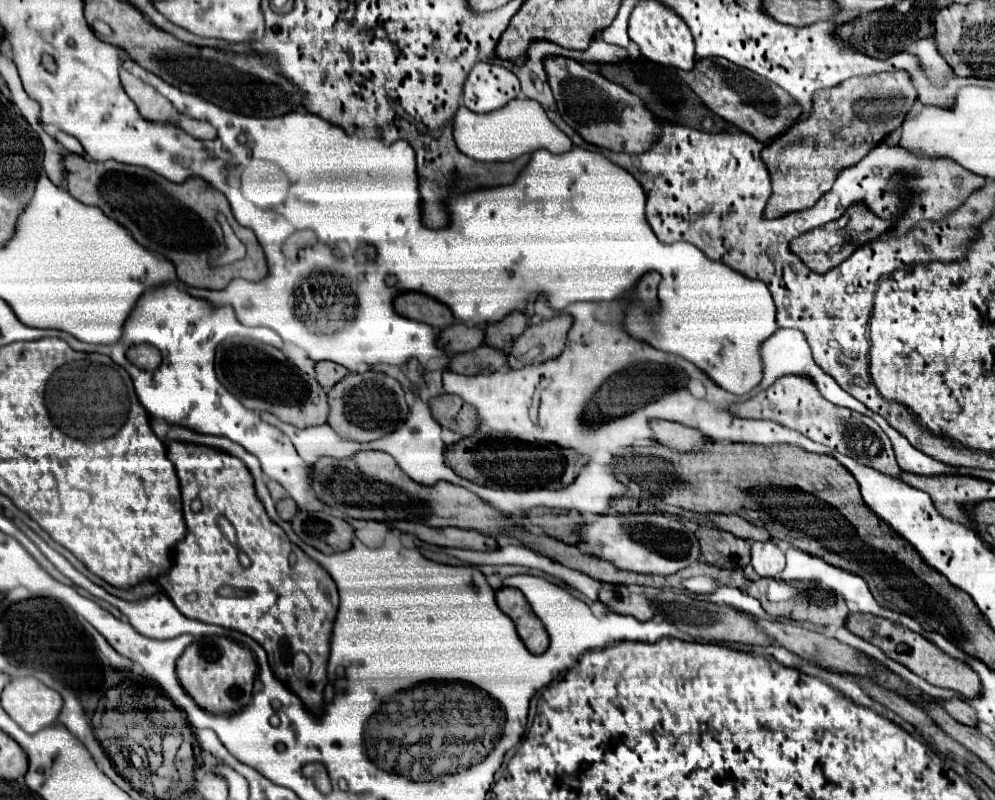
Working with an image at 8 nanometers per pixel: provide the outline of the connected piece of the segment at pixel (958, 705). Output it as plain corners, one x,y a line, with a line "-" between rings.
961,698
945,700
943,708
961,724
967,724
967,726
977,726
979,724
977,712
973,712
973,708
969,708
969,704
965,700
961,700

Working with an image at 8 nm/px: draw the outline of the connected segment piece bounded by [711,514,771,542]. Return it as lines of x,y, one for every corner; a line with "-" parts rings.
715,514
715,516
711,516
711,522
715,522
719,528
723,528
723,530
727,530
733,536
743,538
743,540
761,540
761,542
771,540
771,536
769,536
769,532
765,528
759,528
759,526
743,520
741,516

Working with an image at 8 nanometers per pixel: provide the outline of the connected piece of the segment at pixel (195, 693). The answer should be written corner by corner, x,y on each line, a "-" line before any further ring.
211,636
193,642
177,658
177,678
181,680
185,692
193,696
197,706
217,716
231,716
241,712
241,708
249,706
255,672
257,672
257,662
253,658
253,652
225,636

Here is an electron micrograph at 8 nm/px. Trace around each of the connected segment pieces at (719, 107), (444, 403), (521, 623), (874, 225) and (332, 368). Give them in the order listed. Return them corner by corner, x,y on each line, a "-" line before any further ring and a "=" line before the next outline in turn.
725,58
699,60
695,64
695,70
679,72
679,76
717,116
721,116
723,120
731,122
733,126
737,126
739,130
751,134
755,140
761,140
761,142
769,142
771,138
783,134
801,116
801,108
783,88
745,68
737,68
=
441,394
437,398
429,400
433,418
447,430
465,436
473,436
479,430
477,412
473,412
473,406
465,404
459,396
=
501,588
495,592
495,598
497,606
515,622
527,650
533,654
543,654
549,648
549,634
531,610
527,598
517,588
=
853,204
853,206
849,206
849,210
839,220
829,222
829,224
819,226
819,228
813,228
813,230
793,238
789,242
789,250
793,254
797,254
809,270
813,270
817,274
825,274
827,270
839,266
847,256
851,256
855,252
855,248
863,246
865,242
877,240
879,236
883,236
889,230
891,230
889,220
875,216
865,204
=
319,362
315,364
315,372
317,372
317,382
321,382
323,388
331,388
333,384
337,384
337,380
343,380
347,372
347,368
335,364
335,362

